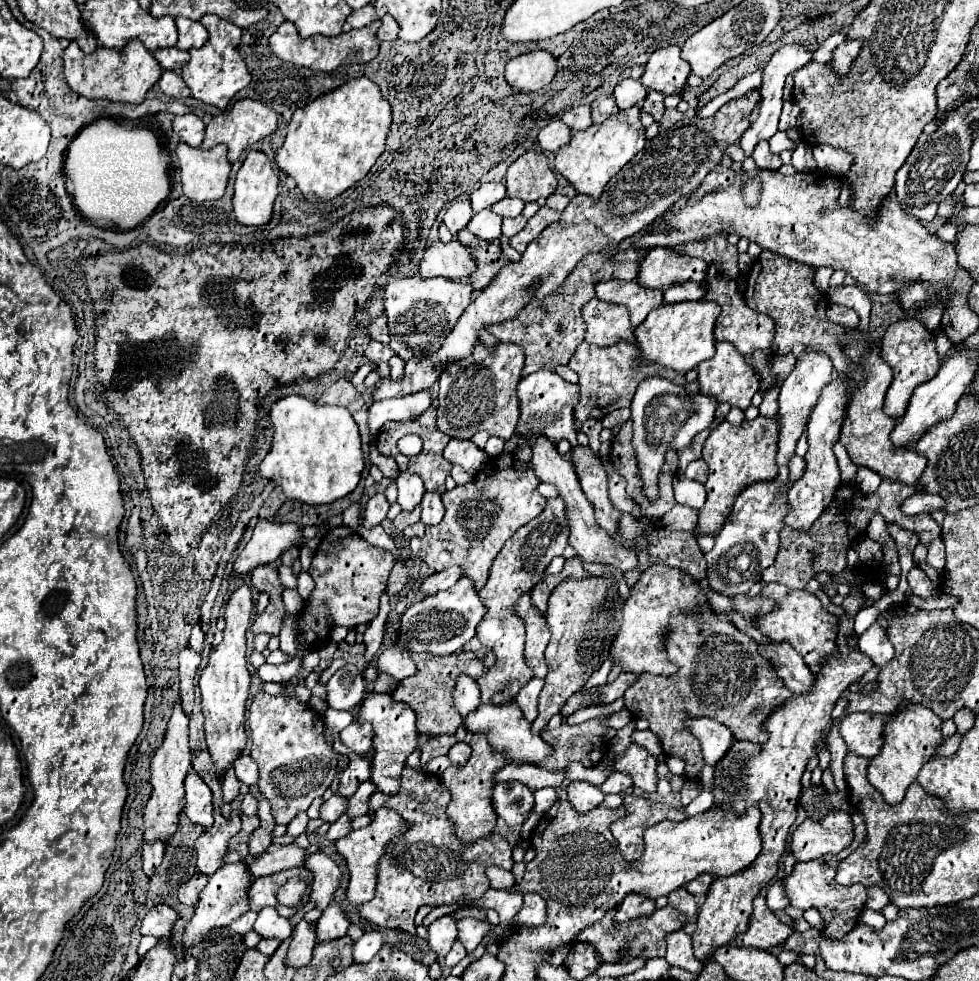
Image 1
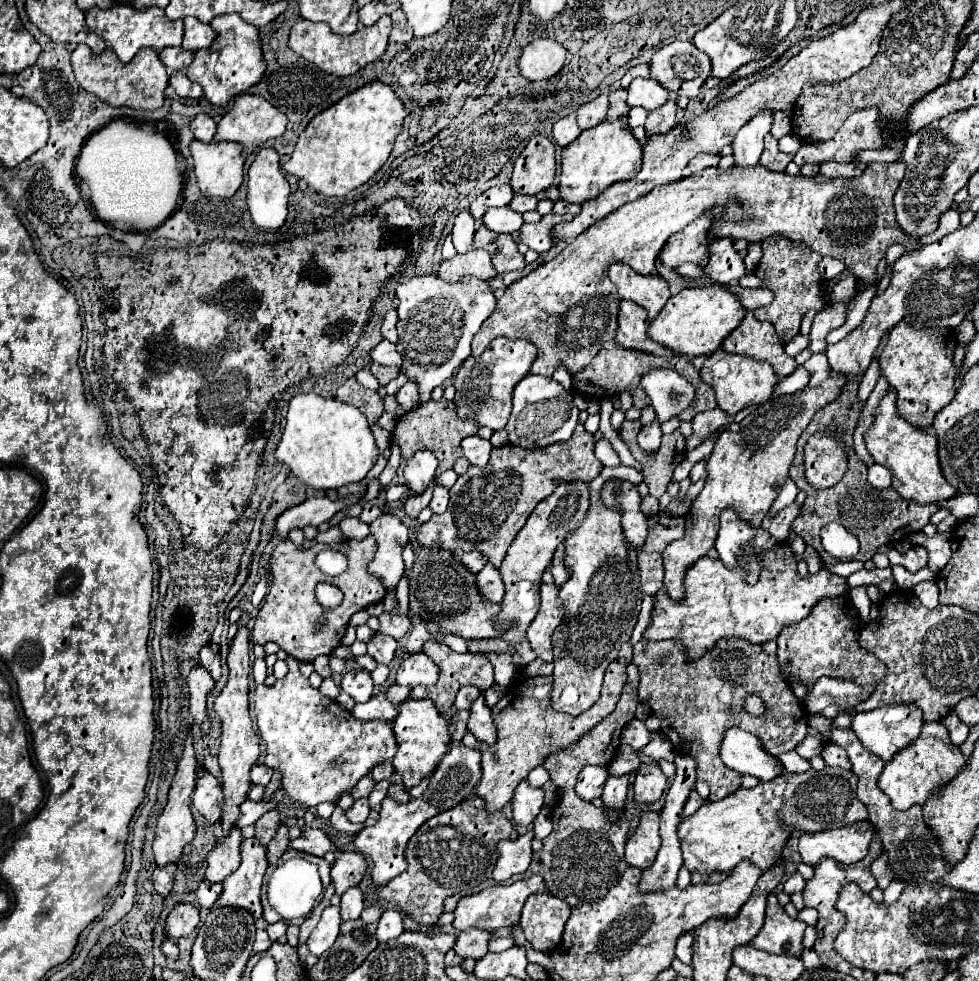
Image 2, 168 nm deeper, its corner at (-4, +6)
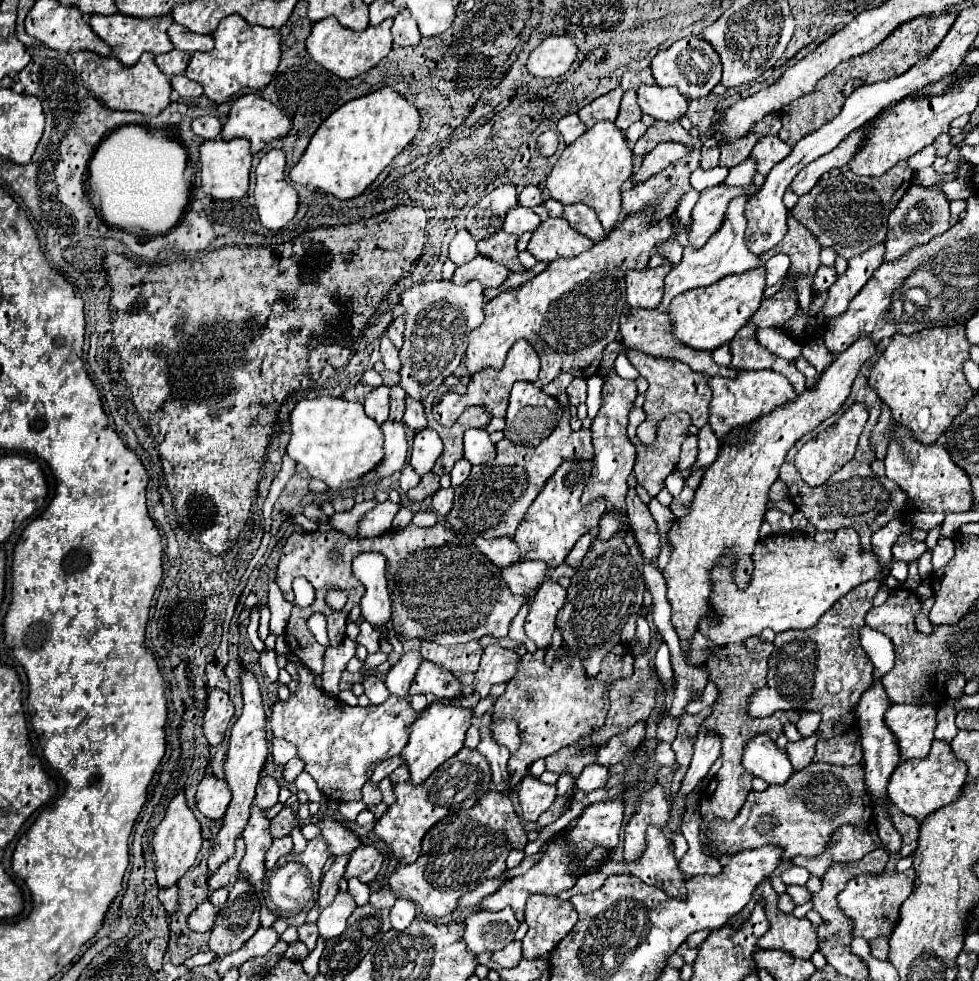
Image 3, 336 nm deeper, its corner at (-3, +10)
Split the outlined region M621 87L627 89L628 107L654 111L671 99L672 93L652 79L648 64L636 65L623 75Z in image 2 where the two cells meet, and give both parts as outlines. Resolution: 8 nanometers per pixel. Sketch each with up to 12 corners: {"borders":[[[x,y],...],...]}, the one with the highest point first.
{"borders":[[[648,64],[628,69],[621,87],[627,89],[635,78],[650,78]],[[652,77],[635,78],[627,104],[658,110],[672,93]]]}

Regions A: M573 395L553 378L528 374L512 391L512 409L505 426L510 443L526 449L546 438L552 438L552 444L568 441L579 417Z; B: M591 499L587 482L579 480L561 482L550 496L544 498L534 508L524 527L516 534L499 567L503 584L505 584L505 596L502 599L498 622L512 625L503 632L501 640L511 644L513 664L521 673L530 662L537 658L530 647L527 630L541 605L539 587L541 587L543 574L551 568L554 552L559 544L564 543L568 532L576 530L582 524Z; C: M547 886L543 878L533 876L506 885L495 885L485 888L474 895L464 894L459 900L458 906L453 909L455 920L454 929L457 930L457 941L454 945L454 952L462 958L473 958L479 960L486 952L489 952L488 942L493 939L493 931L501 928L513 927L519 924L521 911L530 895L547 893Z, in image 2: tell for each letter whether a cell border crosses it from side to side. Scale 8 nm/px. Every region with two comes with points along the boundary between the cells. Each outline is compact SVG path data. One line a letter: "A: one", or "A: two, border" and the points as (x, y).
A: one
B: one
C: two, border (492, 932), (474, 927), (461, 930), (458, 933)

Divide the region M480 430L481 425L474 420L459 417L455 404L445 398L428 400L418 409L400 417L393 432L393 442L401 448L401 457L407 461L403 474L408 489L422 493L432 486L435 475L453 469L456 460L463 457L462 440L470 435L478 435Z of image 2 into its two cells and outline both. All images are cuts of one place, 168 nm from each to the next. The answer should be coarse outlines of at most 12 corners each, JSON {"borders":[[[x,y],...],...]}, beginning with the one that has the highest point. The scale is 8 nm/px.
{"borders":[[[428,400],[400,417],[393,442],[406,461],[418,450],[435,475],[463,457],[462,440],[481,425],[455,404]],[[418,450],[406,462],[405,485],[417,494],[432,486],[436,455]]]}

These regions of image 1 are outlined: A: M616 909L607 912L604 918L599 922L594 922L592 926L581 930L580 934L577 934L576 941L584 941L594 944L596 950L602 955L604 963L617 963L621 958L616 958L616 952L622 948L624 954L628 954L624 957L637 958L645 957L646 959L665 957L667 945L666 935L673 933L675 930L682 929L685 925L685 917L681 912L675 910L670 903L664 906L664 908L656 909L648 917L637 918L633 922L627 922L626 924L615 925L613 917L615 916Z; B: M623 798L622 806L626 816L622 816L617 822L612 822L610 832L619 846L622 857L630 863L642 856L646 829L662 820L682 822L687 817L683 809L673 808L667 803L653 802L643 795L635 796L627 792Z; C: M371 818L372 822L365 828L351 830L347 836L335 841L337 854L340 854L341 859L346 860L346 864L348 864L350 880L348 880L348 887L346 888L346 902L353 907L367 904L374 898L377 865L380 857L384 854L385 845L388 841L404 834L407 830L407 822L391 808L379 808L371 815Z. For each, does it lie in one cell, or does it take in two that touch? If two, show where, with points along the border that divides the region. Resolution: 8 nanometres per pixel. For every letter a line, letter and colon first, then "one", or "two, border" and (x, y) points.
A: one
B: one
C: one

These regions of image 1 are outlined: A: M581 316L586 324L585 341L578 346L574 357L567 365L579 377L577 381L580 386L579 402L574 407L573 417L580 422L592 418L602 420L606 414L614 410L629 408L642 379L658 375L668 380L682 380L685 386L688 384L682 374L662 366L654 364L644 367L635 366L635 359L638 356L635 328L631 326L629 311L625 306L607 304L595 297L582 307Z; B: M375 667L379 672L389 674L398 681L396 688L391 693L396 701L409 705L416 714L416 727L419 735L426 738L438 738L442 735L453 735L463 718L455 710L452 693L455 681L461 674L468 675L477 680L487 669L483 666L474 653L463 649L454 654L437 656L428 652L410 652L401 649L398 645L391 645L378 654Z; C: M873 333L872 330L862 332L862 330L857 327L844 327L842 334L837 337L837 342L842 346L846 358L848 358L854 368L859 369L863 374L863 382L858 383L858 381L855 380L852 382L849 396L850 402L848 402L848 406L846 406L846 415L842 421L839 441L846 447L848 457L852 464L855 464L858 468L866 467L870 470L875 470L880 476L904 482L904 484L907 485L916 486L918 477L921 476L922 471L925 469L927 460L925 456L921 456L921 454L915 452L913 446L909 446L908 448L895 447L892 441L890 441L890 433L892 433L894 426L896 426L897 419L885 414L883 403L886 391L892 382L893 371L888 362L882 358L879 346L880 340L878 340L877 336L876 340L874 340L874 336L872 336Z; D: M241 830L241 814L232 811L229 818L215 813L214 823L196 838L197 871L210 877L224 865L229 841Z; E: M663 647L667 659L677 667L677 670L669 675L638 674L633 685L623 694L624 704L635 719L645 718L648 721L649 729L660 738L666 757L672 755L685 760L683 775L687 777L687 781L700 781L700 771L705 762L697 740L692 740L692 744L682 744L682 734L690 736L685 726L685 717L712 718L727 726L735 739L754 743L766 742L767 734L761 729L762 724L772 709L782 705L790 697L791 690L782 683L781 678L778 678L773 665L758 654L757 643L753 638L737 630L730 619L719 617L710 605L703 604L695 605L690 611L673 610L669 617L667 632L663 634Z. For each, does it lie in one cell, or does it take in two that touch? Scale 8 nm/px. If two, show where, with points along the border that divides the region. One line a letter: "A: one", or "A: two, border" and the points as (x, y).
A: two, border (585, 341), (596, 345), (608, 345), (619, 340), (632, 341), (634, 343)
B: two, border (410, 653), (409, 655), (416, 667), (416, 672), (398, 681)
C: one
D: one
E: one

